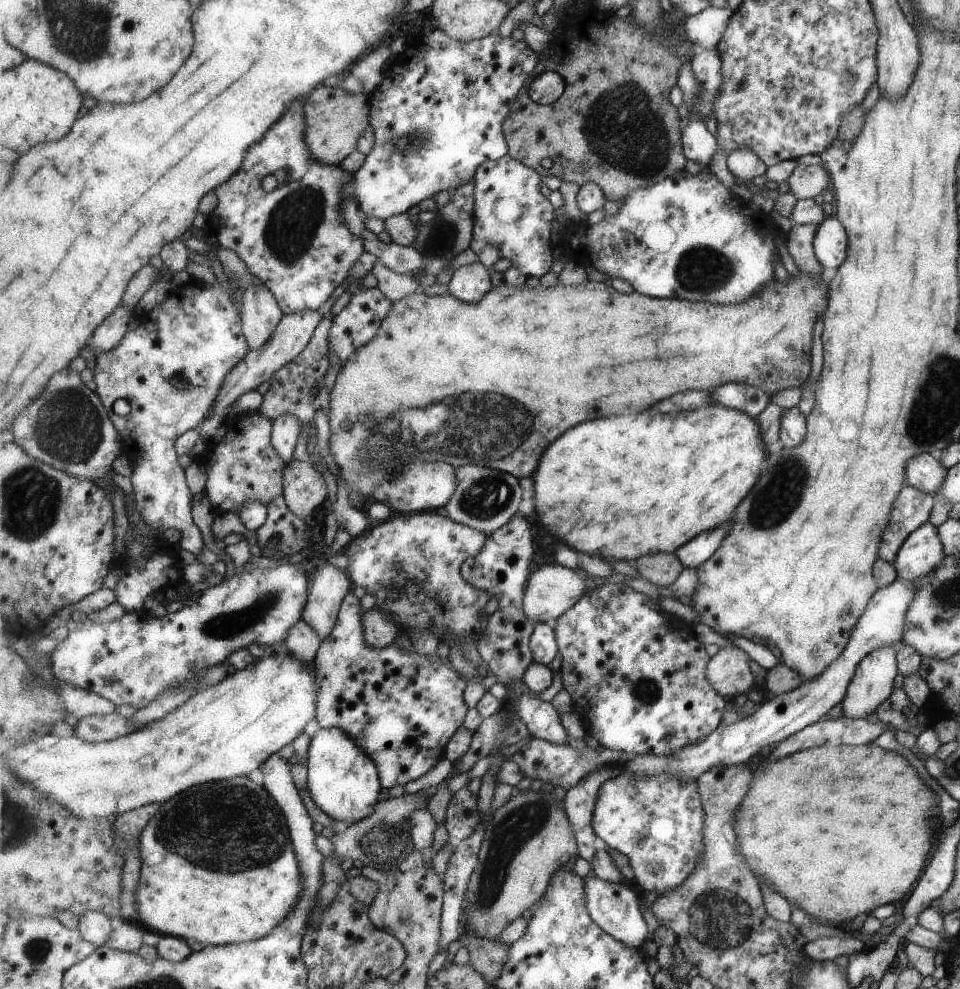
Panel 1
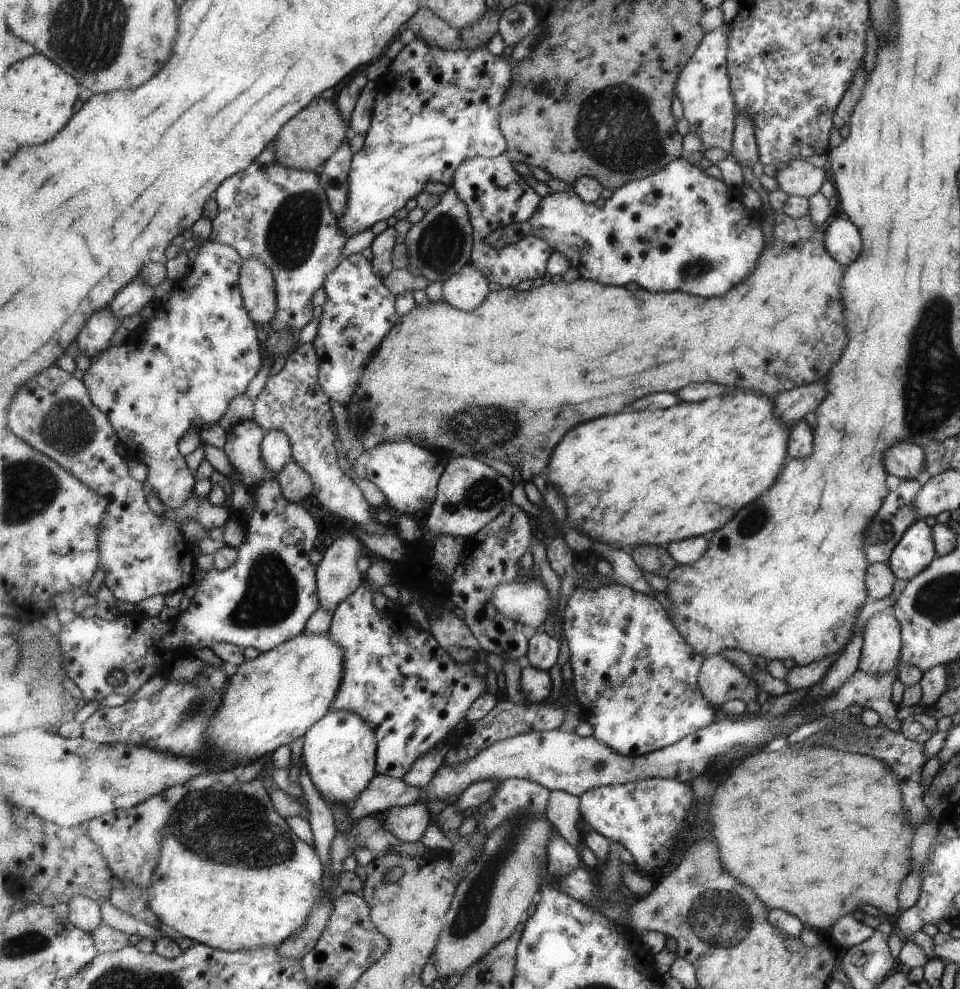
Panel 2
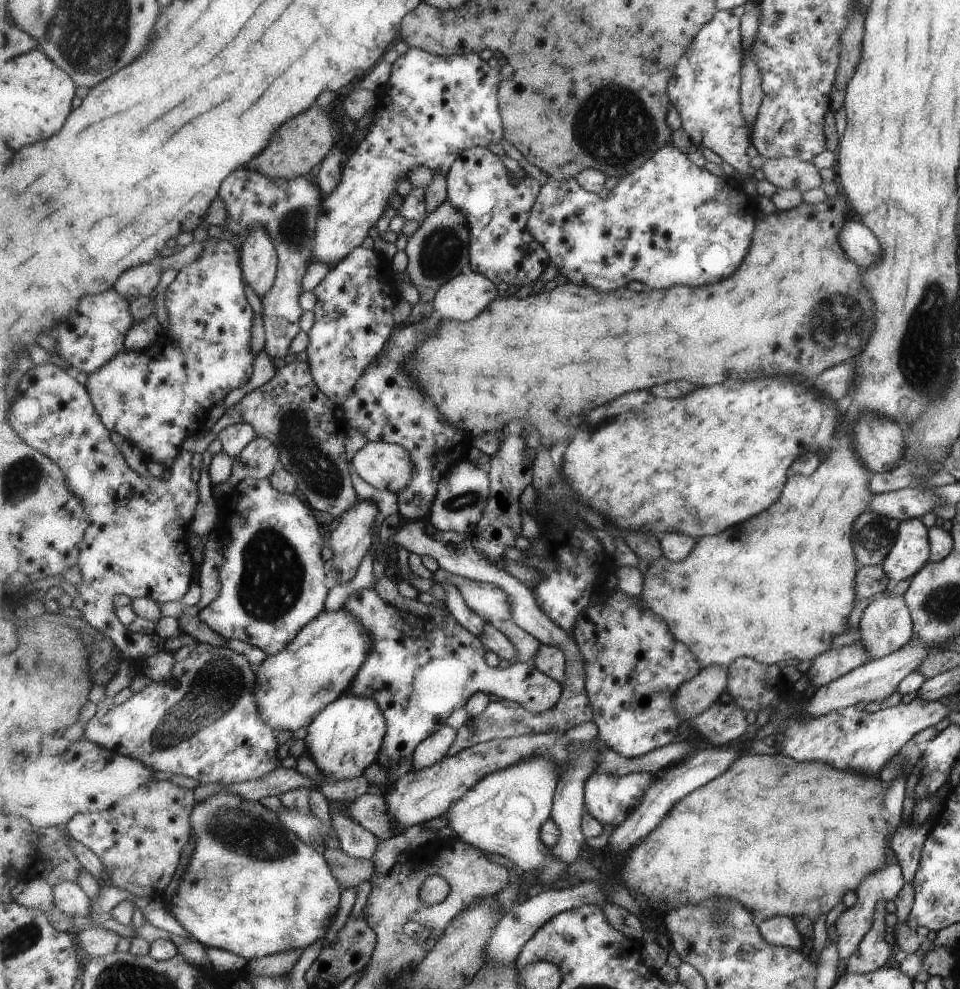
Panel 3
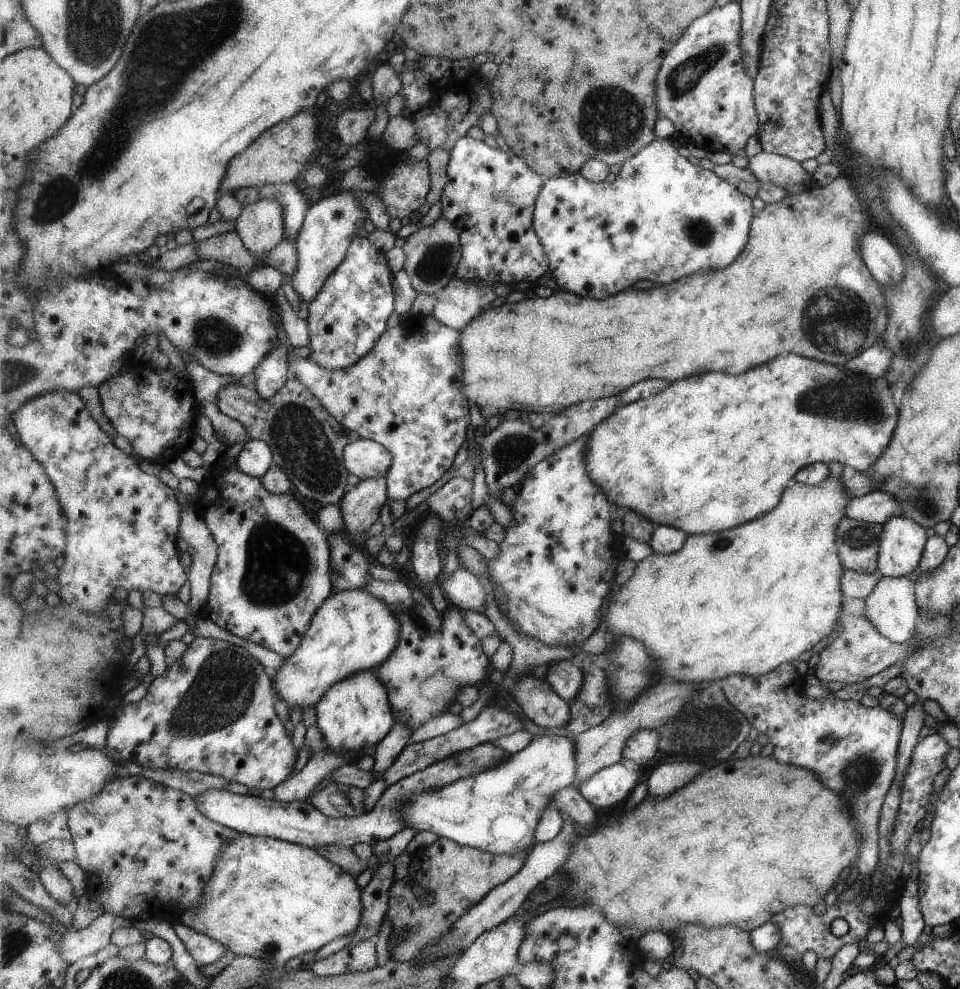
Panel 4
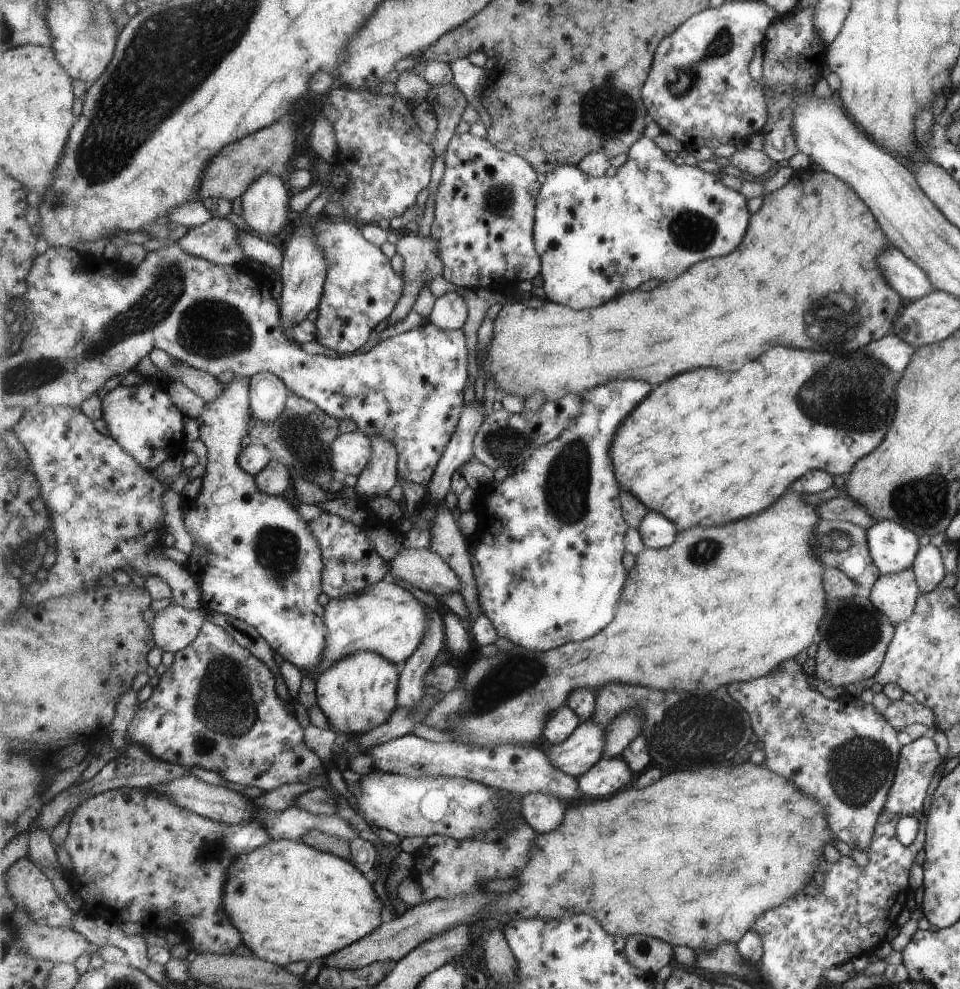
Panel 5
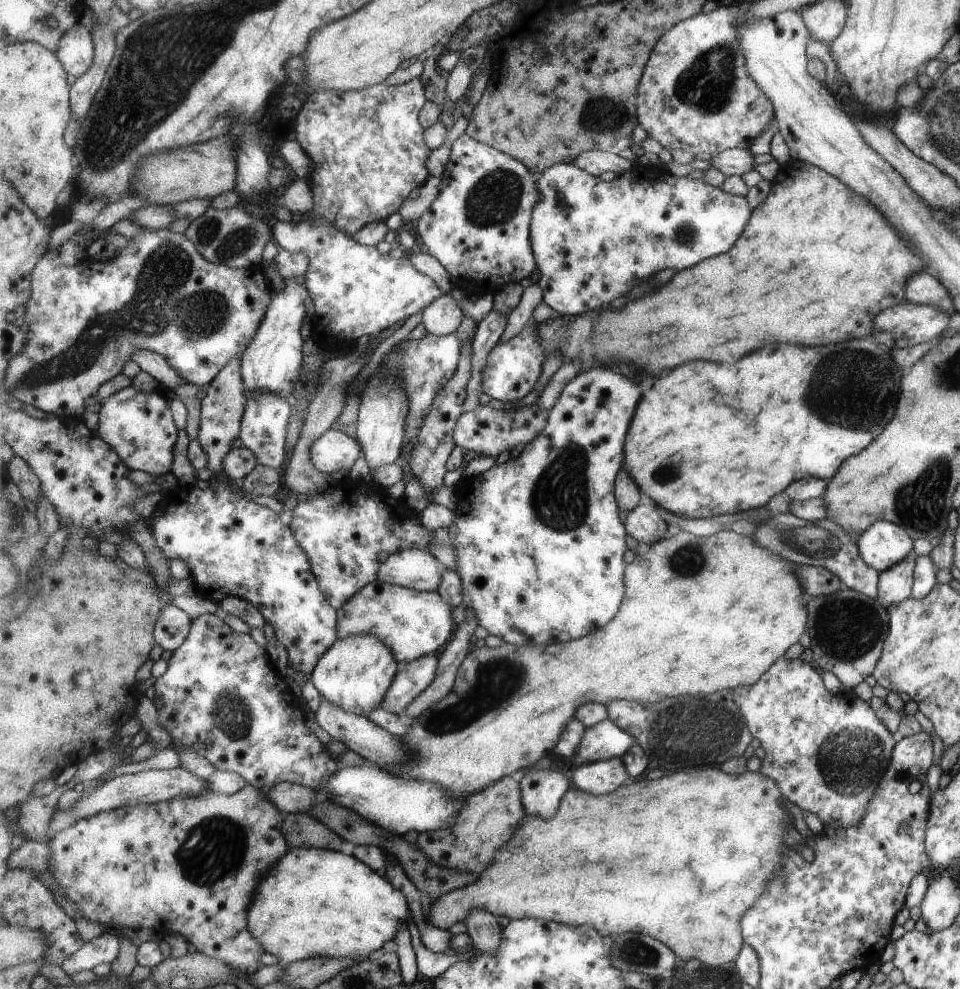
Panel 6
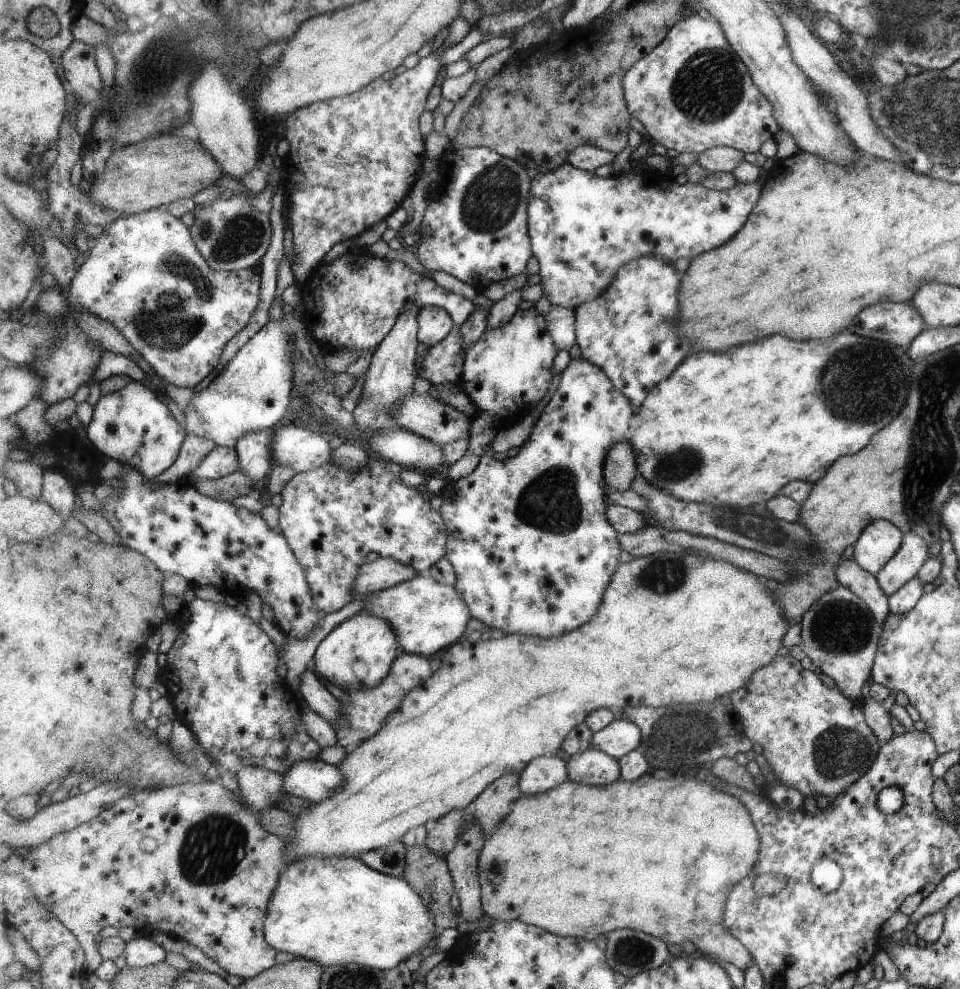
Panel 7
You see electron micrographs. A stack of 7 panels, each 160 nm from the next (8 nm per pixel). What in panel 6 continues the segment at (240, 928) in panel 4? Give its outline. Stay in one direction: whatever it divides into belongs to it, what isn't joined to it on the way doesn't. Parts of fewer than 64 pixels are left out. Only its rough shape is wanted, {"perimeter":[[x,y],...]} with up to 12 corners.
{"perimeter":[[292,847],[248,929],[288,964],[368,958],[406,894],[355,855]]}

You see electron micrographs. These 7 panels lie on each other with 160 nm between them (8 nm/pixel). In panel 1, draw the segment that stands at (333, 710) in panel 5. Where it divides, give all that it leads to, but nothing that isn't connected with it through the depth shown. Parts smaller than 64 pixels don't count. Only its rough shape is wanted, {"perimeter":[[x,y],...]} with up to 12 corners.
{"perimeter":[[320,728],[308,790],[341,823],[381,801],[373,758],[349,732]]}

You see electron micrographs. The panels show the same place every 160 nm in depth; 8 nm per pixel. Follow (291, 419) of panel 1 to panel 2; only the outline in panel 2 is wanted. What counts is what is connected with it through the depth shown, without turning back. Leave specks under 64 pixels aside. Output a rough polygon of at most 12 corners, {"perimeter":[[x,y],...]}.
{"perimeter":[[279,430],[261,442],[261,458],[276,475],[293,461],[289,436]]}

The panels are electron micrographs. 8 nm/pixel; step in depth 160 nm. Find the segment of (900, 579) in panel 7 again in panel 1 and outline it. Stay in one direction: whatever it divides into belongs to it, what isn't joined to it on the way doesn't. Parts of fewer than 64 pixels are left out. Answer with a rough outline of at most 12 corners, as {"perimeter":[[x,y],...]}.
{"perimeter":[[901,642],[861,658],[840,703],[865,719],[891,694]]}

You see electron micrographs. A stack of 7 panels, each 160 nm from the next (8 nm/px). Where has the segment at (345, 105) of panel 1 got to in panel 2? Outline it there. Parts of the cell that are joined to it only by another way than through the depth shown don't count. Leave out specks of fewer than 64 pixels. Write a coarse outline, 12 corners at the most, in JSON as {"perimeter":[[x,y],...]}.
{"perimeter":[[315,98],[275,139],[277,162],[319,172],[349,138],[335,98]]}

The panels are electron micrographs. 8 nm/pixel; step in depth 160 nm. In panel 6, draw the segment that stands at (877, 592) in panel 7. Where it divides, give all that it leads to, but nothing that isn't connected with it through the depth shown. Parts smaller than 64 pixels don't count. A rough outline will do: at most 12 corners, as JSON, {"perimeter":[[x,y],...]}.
{"perimeter":[[793,513],[751,536],[795,565],[826,568],[877,599],[878,572],[831,519]]}

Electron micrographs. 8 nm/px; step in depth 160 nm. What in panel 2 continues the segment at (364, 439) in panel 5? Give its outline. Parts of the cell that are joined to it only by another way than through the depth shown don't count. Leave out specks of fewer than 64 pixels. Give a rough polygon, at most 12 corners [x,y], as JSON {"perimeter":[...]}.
{"perimeter":[[408,439],[367,456],[365,479],[406,516],[428,513],[450,462]]}

